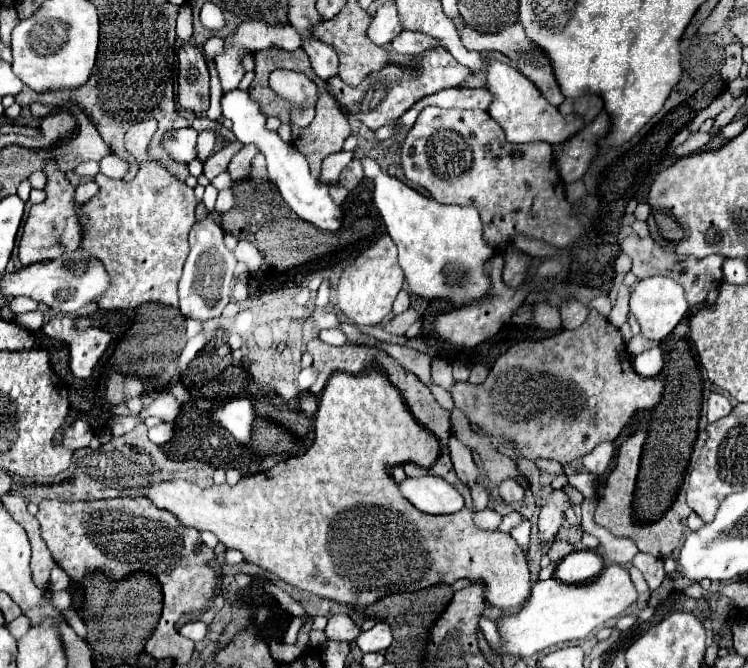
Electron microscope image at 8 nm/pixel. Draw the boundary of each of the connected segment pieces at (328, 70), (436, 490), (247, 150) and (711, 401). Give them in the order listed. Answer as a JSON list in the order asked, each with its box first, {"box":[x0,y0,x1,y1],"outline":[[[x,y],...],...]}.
[{"box":[302,38,338,80],"outline":[[[304,38],[302,48],[310,56],[310,62],[312,62],[312,68],[316,72],[316,76],[320,76],[322,80],[328,80],[328,78],[336,76],[336,72],[338,72],[338,56],[336,56],[332,46],[326,46],[326,44],[316,42],[312,38]]]},{"box":[400,476,464,514],"outline":[[[438,476],[408,478],[400,484],[402,496],[426,514],[456,514],[464,508],[462,494]]]},{"box":[230,146,256,180],"outline":[[[244,146],[230,162],[230,176],[234,180],[242,180],[242,178],[248,178],[248,168],[250,168],[250,160],[256,156],[254,152],[254,146]]]},{"box":[708,392,732,422],"outline":[[[718,392],[710,394],[710,398],[708,398],[708,422],[716,422],[716,420],[728,416],[730,410],[732,410],[732,404],[724,394],[718,394]]]}]

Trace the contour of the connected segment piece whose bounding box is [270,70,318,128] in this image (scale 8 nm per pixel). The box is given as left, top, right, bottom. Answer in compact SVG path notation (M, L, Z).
M274 70L270 74L270 88L276 94L280 94L282 98L286 98L286 100L302 102L306 106L304 112L294 112L292 114L292 122L296 126L304 128L304 126L308 126L312 122L318 90L304 74L290 72L290 70Z

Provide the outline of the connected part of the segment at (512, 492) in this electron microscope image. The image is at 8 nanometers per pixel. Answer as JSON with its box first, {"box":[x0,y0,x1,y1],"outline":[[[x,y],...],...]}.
{"box":[498,480,524,504],"outline":[[[506,480],[498,486],[498,492],[502,496],[504,502],[508,504],[514,504],[514,502],[522,502],[524,500],[524,488],[518,486],[514,480]]]}

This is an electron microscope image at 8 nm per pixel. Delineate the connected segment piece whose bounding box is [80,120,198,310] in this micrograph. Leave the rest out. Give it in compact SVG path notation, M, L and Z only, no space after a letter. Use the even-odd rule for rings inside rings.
M144 120L128 128L124 136L124 144L126 150L138 162L136 178L132 182L124 182L124 180L102 178L102 174L96 174L94 182L98 184L100 190L80 208L80 224L86 230L80 248L96 256L104 264L110 276L108 290L94 302L100 310L126 310L126 308L136 308L144 302L162 302L162 304L178 306L178 280L182 274L182 264L188 256L188 232L196 222L194 210L198 200L194 196L194 188L180 182L174 174L170 174L160 162L156 162L148 154L148 144L156 130L158 130L156 120Z

